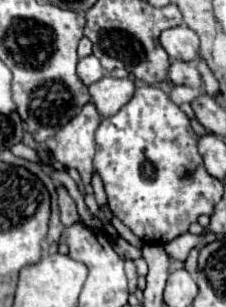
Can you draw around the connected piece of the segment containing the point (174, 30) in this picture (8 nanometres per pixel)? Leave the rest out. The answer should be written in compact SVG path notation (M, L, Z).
M185 25L165 29L161 33L161 47L167 51L171 59L179 61L193 61L199 53L199 37Z

